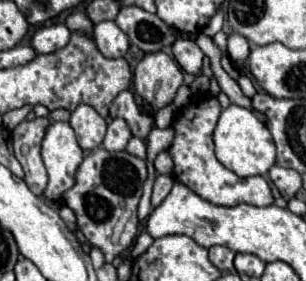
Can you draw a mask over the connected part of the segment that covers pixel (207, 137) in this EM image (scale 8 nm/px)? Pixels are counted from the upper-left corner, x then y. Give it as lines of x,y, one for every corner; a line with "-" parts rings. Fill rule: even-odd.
210,96
192,98
190,104
178,112
178,118
174,120
176,138
170,146
170,154
174,158
174,176
176,176
176,180
186,184
200,198
204,198
212,204
220,204
224,208
234,208
236,204
270,206
274,202
274,196
272,196
270,184
264,176
240,178
216,160
212,134
214,134
220,112
222,112
222,108
220,108
218,100
210,98

